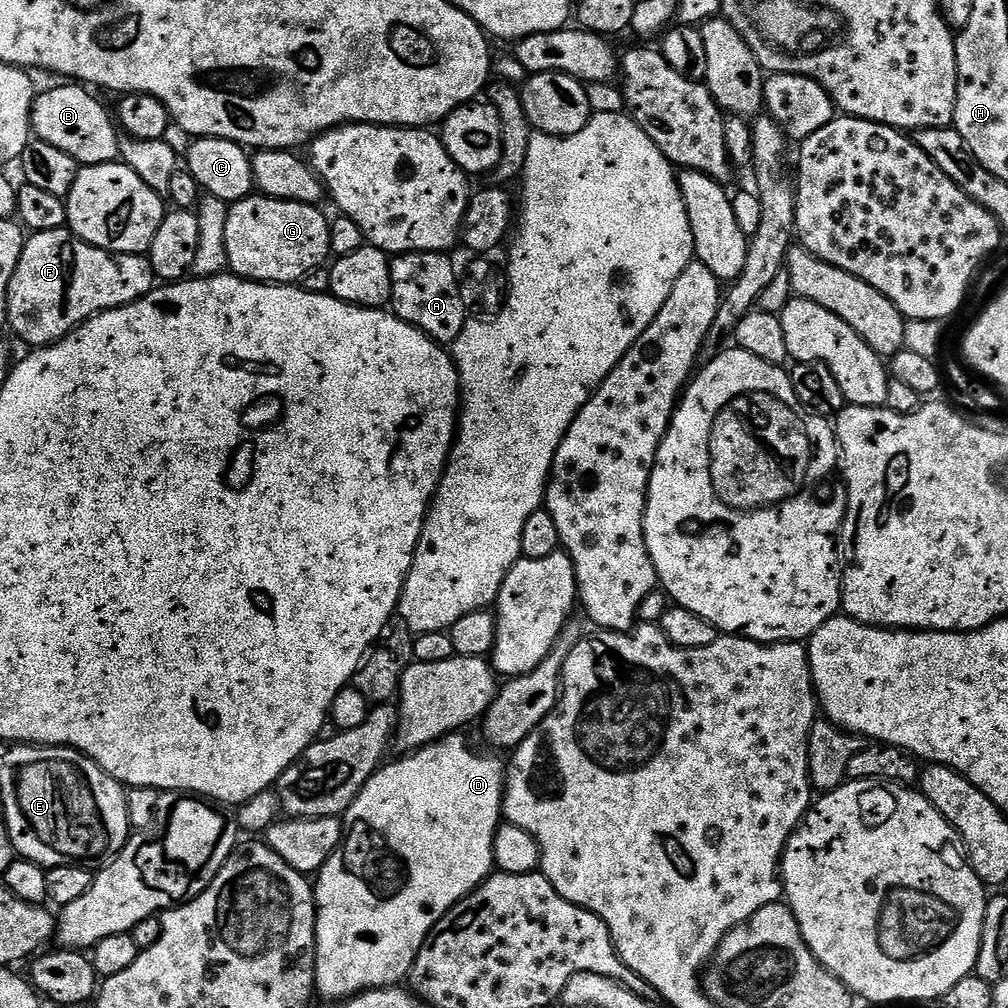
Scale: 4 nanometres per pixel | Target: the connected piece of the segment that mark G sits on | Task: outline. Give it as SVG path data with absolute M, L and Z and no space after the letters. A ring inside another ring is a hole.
M253 194L247 196L244 200L231 205L226 218L226 258L228 259L228 268L231 275L240 276L243 280L255 280L262 284L282 284L285 286L295 285L306 274L306 270L314 270L325 263L324 259L329 259L332 247L330 246L330 230L328 229L329 217L324 217L320 213L321 209L315 204L299 204L289 200L271 200L263 194Z

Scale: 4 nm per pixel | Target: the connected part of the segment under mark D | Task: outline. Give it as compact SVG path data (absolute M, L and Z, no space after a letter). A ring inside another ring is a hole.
M460 734L444 736L440 740L437 740L436 743L426 745L425 748L417 748L415 752L401 755L399 757L401 760L396 760L393 764L385 763L383 766L377 768L376 773L365 782L360 793L354 798L354 802L348 807L348 811L344 813L342 823L346 829L346 835L341 839L340 846L337 848L336 853L320 867L320 871L314 880L314 891L316 893L316 992L319 993L319 995L324 995L326 999L343 1002L353 996L360 995L361 992L371 992L373 988L390 988L399 985L401 982L407 981L412 967L414 966L414 962L418 958L418 950L422 950L422 946L426 942L426 938L430 934L432 927L435 926L436 923L440 921L457 902L459 902L459 900L465 900L478 885L484 883L489 876L493 875L494 865L496 863L496 859L494 858L494 834L500 829L502 823L506 764L503 759L500 761L496 756L487 756L484 752L475 752L462 737L463 735Z

